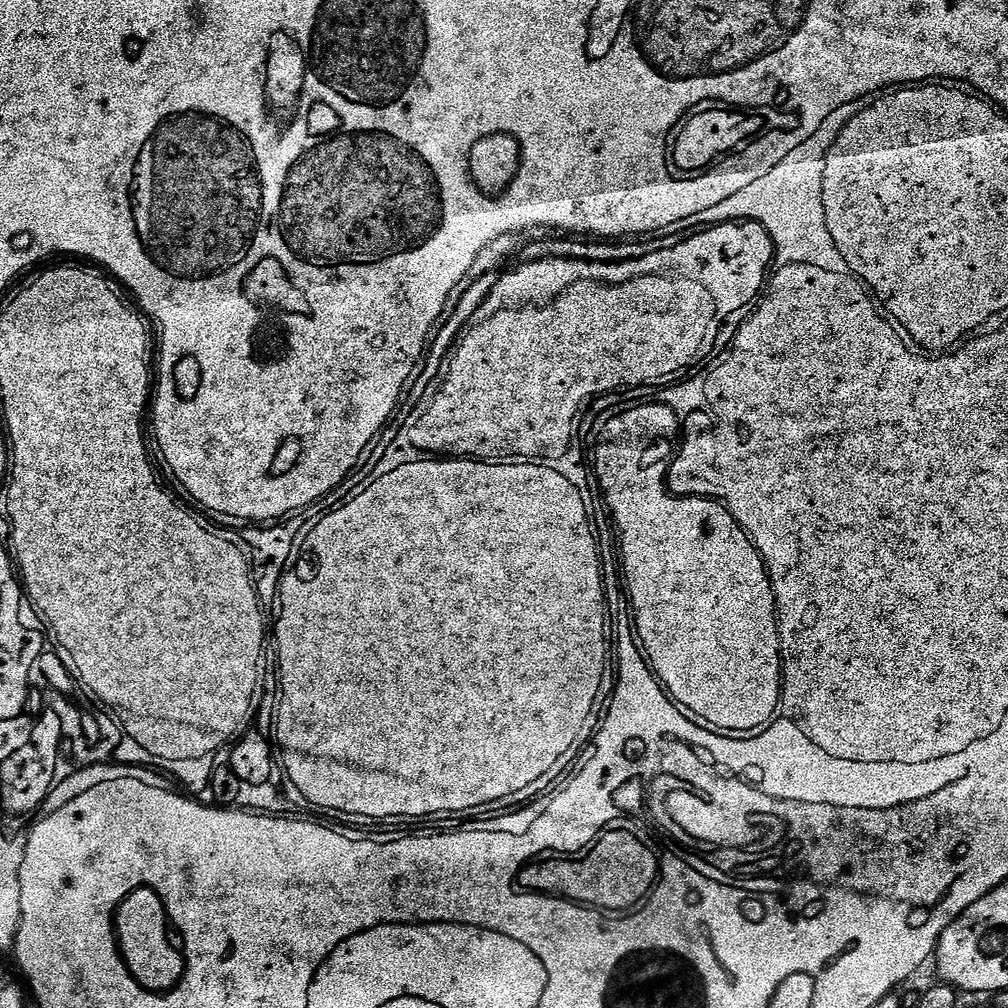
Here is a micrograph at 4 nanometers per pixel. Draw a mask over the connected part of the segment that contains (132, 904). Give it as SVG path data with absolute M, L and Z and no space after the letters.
M139 888L126 896L119 906L118 930L120 941L128 947L128 964L140 980L148 988L164 991L164 988L173 988L181 980L185 972L185 960L181 949L170 949L164 940L163 907L158 894L149 888Z

